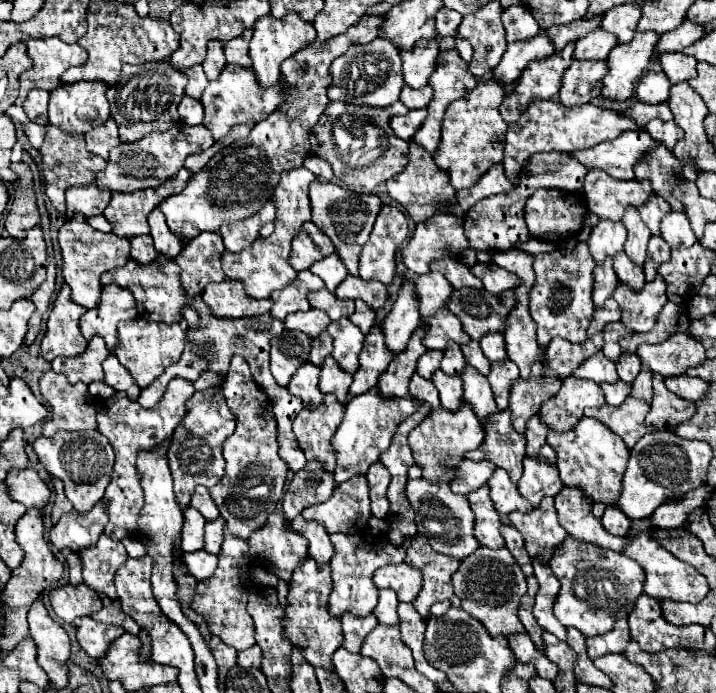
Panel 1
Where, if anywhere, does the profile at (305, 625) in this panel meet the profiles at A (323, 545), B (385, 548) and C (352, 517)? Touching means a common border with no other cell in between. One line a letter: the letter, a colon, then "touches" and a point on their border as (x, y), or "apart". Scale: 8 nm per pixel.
A: touches (316, 562)
B: touches (330, 594)
C: apart

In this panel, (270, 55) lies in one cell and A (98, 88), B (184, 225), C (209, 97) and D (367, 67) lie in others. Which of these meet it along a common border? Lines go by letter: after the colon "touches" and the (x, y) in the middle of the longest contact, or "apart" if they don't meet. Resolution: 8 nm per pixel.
A: apart
B: touches (287, 59)
C: touches (257, 81)
D: apart

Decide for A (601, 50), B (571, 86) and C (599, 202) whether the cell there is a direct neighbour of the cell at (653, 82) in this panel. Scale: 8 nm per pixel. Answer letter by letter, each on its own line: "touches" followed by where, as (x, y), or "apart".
A: apart
B: apart
C: apart

